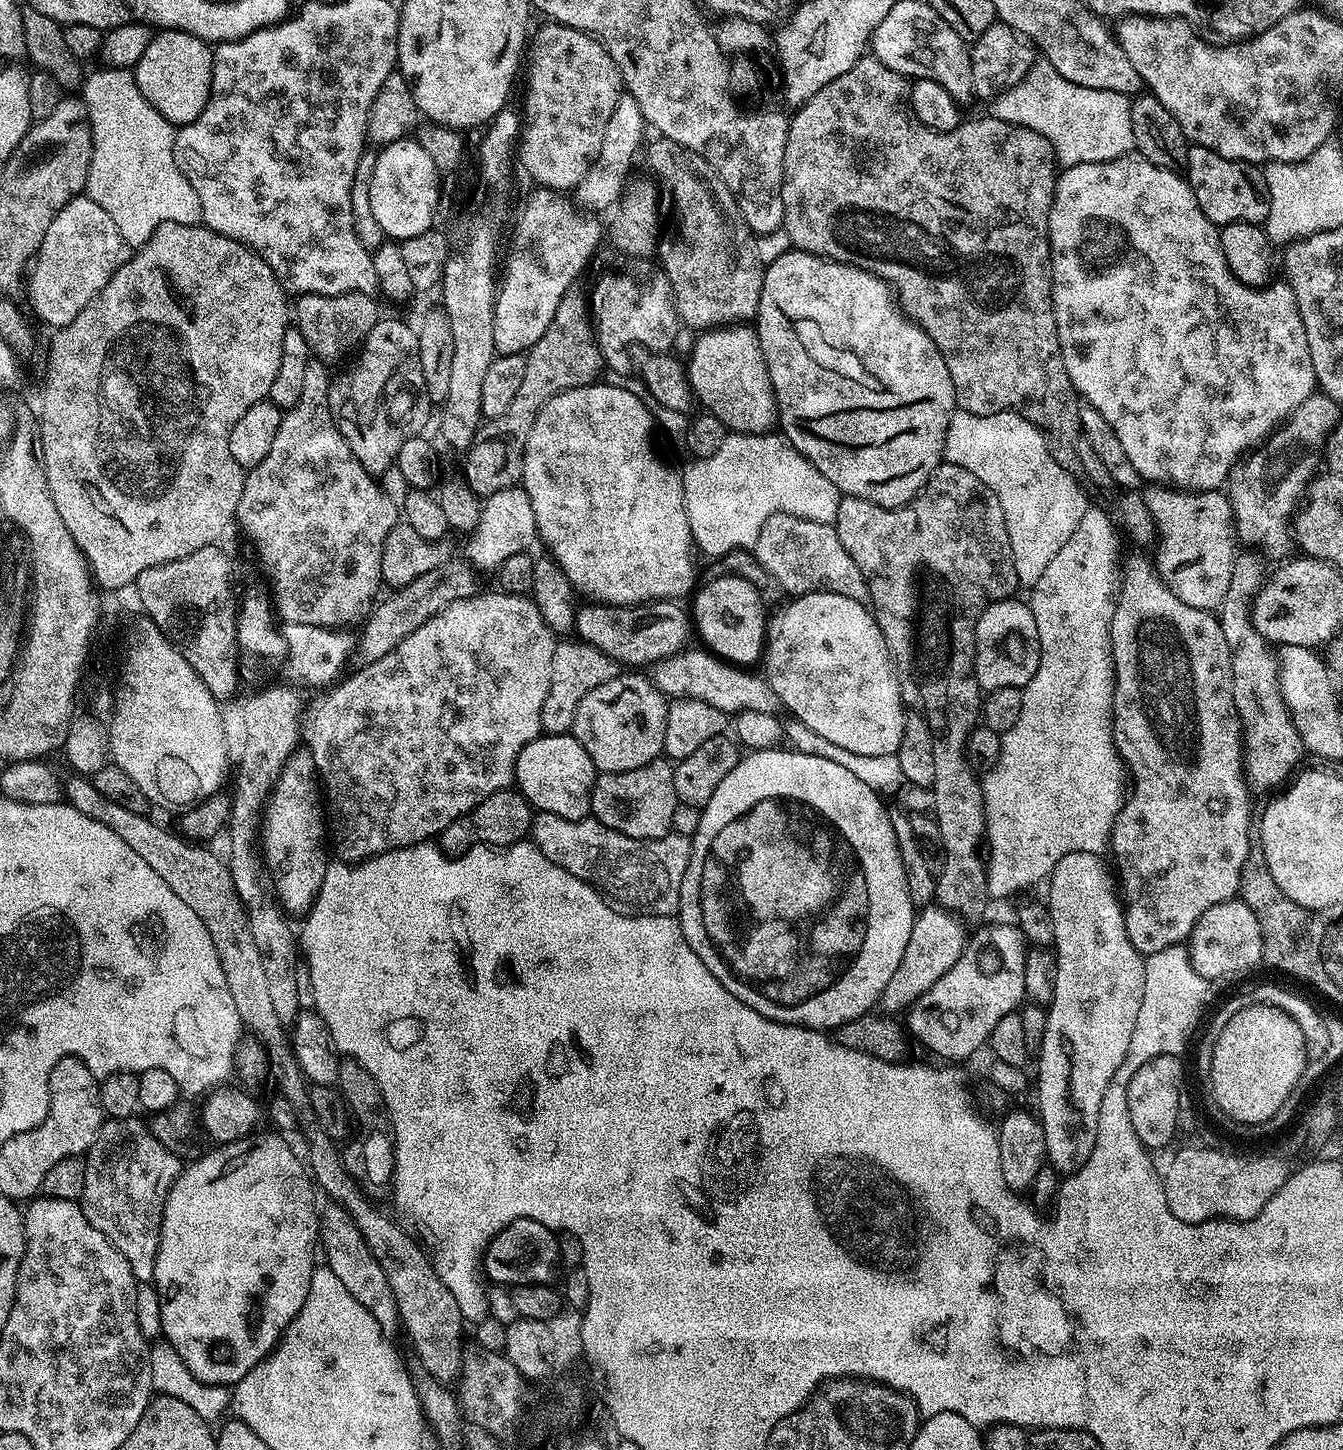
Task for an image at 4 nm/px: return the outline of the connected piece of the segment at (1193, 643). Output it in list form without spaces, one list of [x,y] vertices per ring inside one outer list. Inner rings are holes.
[[[1125,555],[1122,560],[1122,575],[1120,577],[1120,590],[1116,598],[1116,609],[1114,610],[1114,618],[1112,624],[1108,628],[1110,637],[1110,647],[1112,649],[1112,676],[1115,678],[1114,694],[1112,695],[1112,741],[1116,743],[1116,753],[1119,754],[1121,761],[1126,769],[1127,775],[1130,777],[1130,791],[1127,793],[1125,802],[1120,808],[1120,813],[1116,815],[1116,821],[1112,827],[1110,837],[1110,853],[1116,859],[1116,868],[1114,864],[1114,872],[1118,877],[1119,887],[1122,889],[1122,904],[1124,909],[1124,921],[1126,922],[1126,930],[1130,942],[1134,946],[1134,950],[1138,950],[1141,956],[1147,958],[1158,954],[1158,950],[1166,950],[1174,948],[1176,942],[1182,942],[1184,939],[1191,937],[1196,923],[1212,906],[1218,906],[1227,900],[1237,899],[1240,890],[1240,875],[1242,874],[1242,866],[1246,866],[1246,858],[1250,849],[1253,847],[1254,840],[1248,835],[1253,835],[1254,820],[1252,824],[1252,796],[1248,793],[1250,789],[1250,780],[1246,775],[1246,747],[1242,739],[1242,724],[1237,719],[1236,706],[1234,704],[1234,690],[1232,689],[1232,651],[1230,646],[1226,646],[1226,634],[1222,634],[1222,626],[1219,619],[1215,615],[1206,615],[1202,610],[1198,610],[1194,606],[1188,606],[1186,602],[1182,602],[1182,598],[1178,598],[1172,592],[1170,586],[1161,578],[1159,572],[1156,571],[1156,565],[1151,559],[1148,560],[1144,556],[1128,556]]]

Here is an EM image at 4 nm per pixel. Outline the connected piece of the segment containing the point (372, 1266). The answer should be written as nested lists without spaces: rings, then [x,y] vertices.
[[[329,1203],[328,1209],[320,1212],[320,1238],[322,1252],[328,1255],[326,1267],[334,1270],[334,1278],[342,1281],[342,1286],[354,1294],[370,1314],[374,1314],[377,1329],[385,1336],[395,1337],[395,1332],[401,1331],[402,1325],[399,1316],[398,1304],[395,1302],[394,1291],[387,1282],[385,1271],[370,1252],[366,1239],[359,1233],[357,1226],[351,1221],[350,1215],[340,1205]]]

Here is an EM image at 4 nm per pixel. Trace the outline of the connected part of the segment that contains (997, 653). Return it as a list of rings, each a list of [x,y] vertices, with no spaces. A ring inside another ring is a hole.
[[[1020,598],[994,600],[982,613],[976,627],[976,677],[985,693],[999,688],[1023,689],[1034,678],[1040,661],[1038,622]]]

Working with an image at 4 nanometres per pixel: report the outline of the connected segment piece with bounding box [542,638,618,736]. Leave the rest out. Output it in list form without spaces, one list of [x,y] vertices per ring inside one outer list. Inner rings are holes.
[[[564,638],[554,650],[554,662],[550,666],[550,694],[546,694],[546,703],[542,706],[542,729],[553,736],[562,736],[572,731],[574,714],[578,714],[578,702],[590,694],[590,690],[598,690],[602,682],[610,682],[618,675],[618,665],[602,650],[598,650],[587,640]]]

